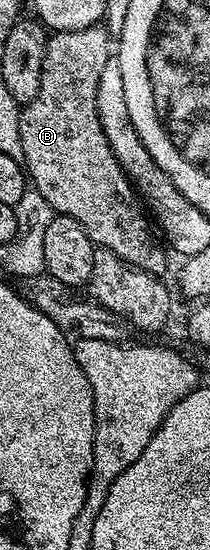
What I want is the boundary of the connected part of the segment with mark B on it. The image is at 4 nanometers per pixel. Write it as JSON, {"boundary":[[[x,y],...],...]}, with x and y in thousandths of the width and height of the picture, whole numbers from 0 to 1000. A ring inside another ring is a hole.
{"boundary":[[[495,45],[229,64],[181,169],[138,187],[110,189],[95,204],[86,242],[114,280],[105,296],[148,338],[219,358],[252,385],[352,395],[352,402],[410,416],[438,444],[524,453],[624,485],[781,504],[795,502],[805,458],[752,433],[629,327],[562,300],[562,285],[543,285],[543,271],[524,271],[524,256],[505,256],[505,242],[486,242],[486,220],[467,220],[467,140],[486,140],[486,124],[524,104],[514,76],[524,65]]]}

